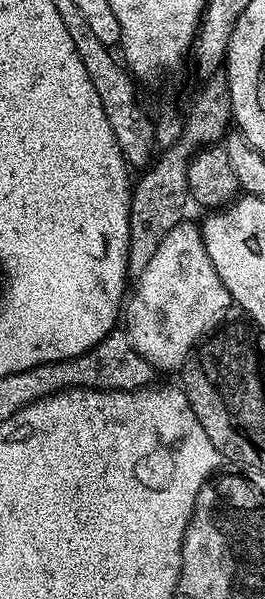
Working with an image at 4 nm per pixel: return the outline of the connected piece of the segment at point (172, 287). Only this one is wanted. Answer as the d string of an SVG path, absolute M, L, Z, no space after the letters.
M184 219L166 234L148 261L148 266L136 279L135 285L136 291L134 295L131 294L124 311L126 332L133 349L155 370L161 372L175 372L182 368L198 341L225 320L225 313L232 305L229 291L208 259L201 228L195 222L190 222L190 219Z

